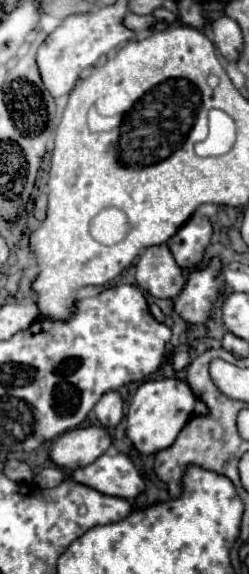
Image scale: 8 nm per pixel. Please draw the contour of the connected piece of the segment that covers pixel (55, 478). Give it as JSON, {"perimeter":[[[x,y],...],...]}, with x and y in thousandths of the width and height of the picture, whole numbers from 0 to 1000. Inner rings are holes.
{"perimeter":[[[181,815],[165,819],[149,829],[141,829],[141,840],[165,847],[165,850],[213,850],[213,847],[237,847],[245,840],[261,836],[261,822],[245,815]]]}

